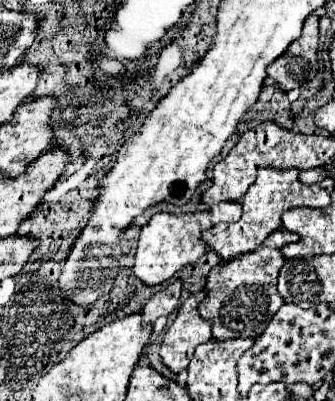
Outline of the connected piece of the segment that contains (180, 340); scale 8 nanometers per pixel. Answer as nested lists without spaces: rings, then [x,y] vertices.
[[[205,292],[191,294],[179,308],[175,322],[167,330],[161,344],[161,358],[165,366],[179,374],[189,364],[193,350],[211,340],[211,322],[199,316],[199,302],[205,298]]]

